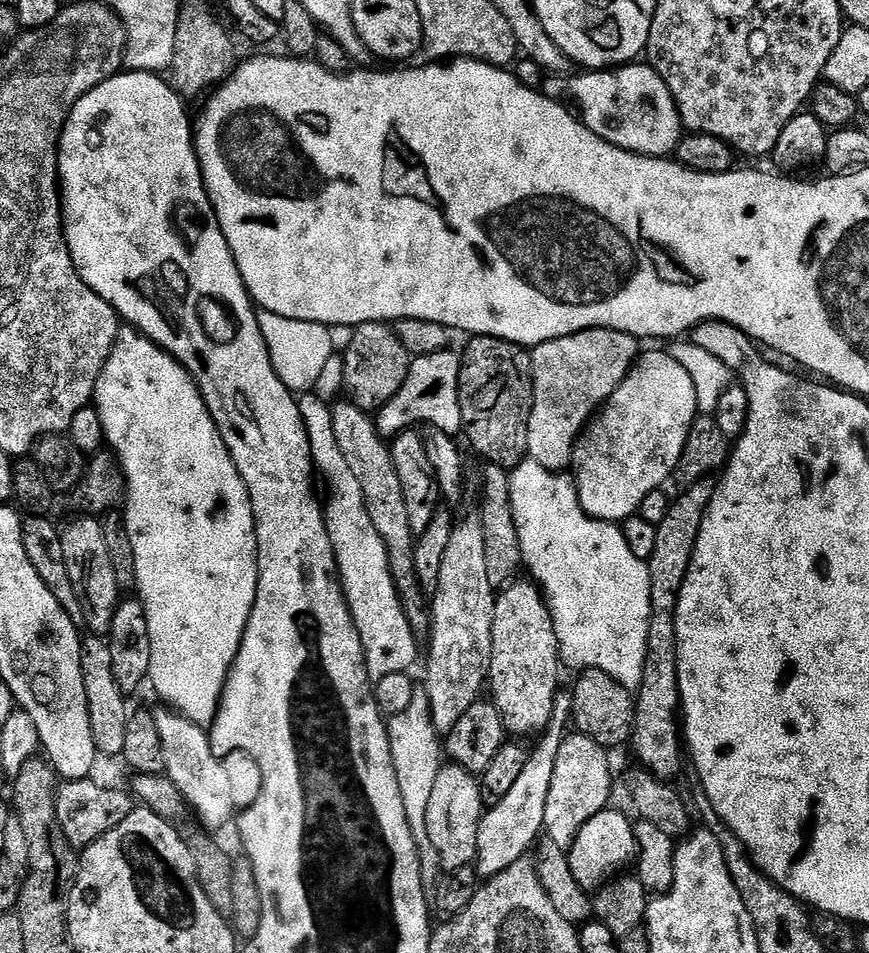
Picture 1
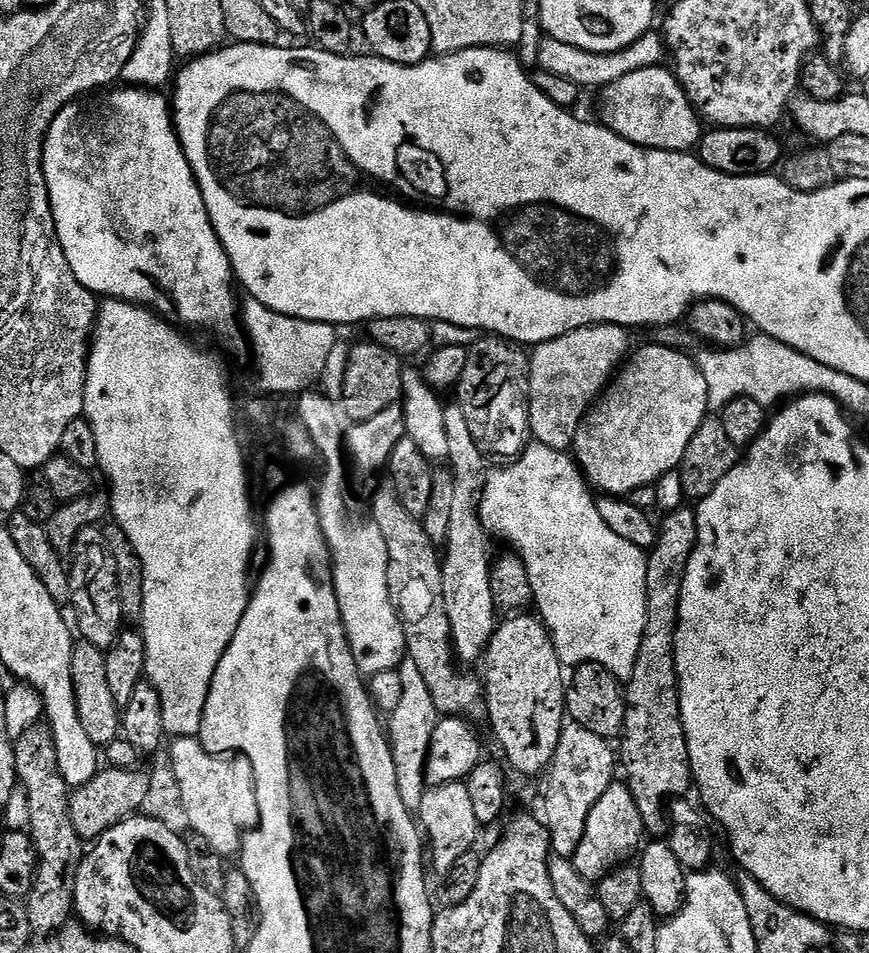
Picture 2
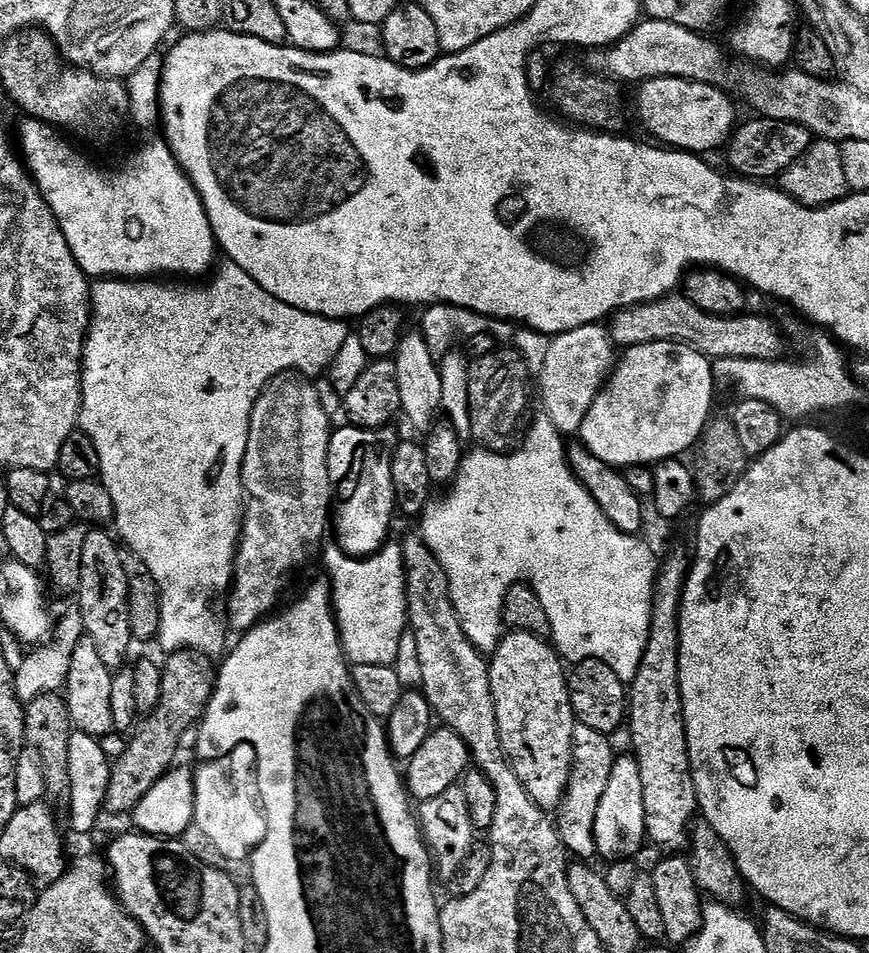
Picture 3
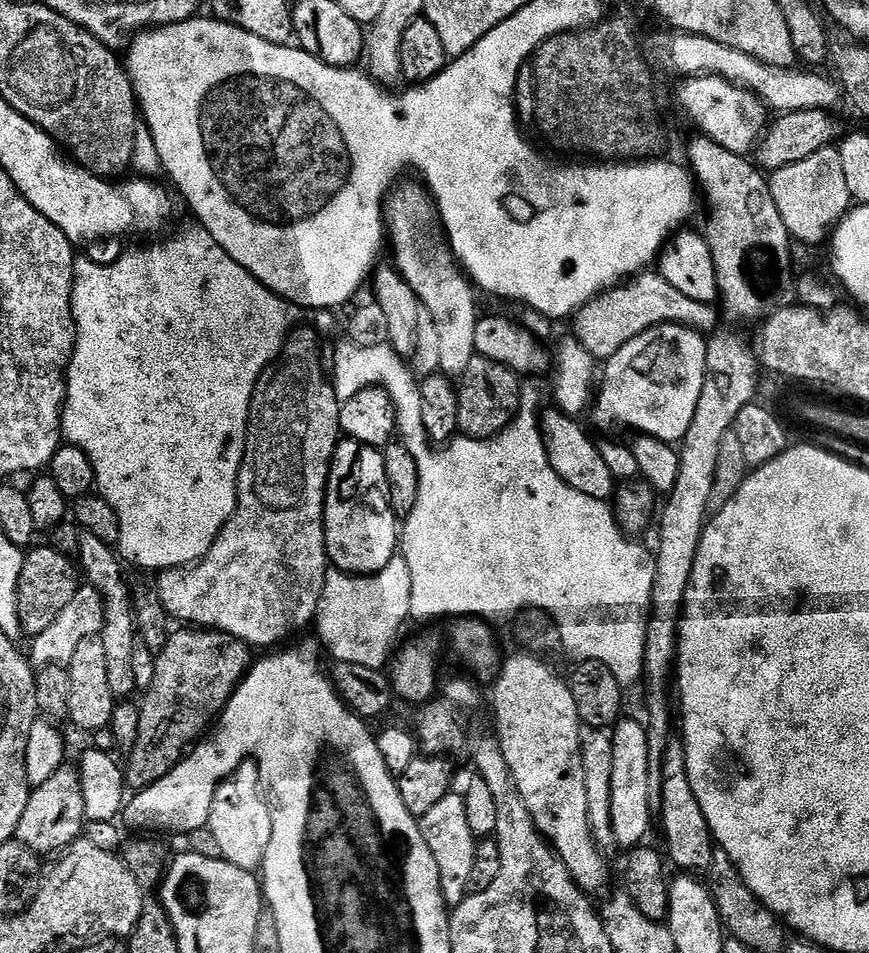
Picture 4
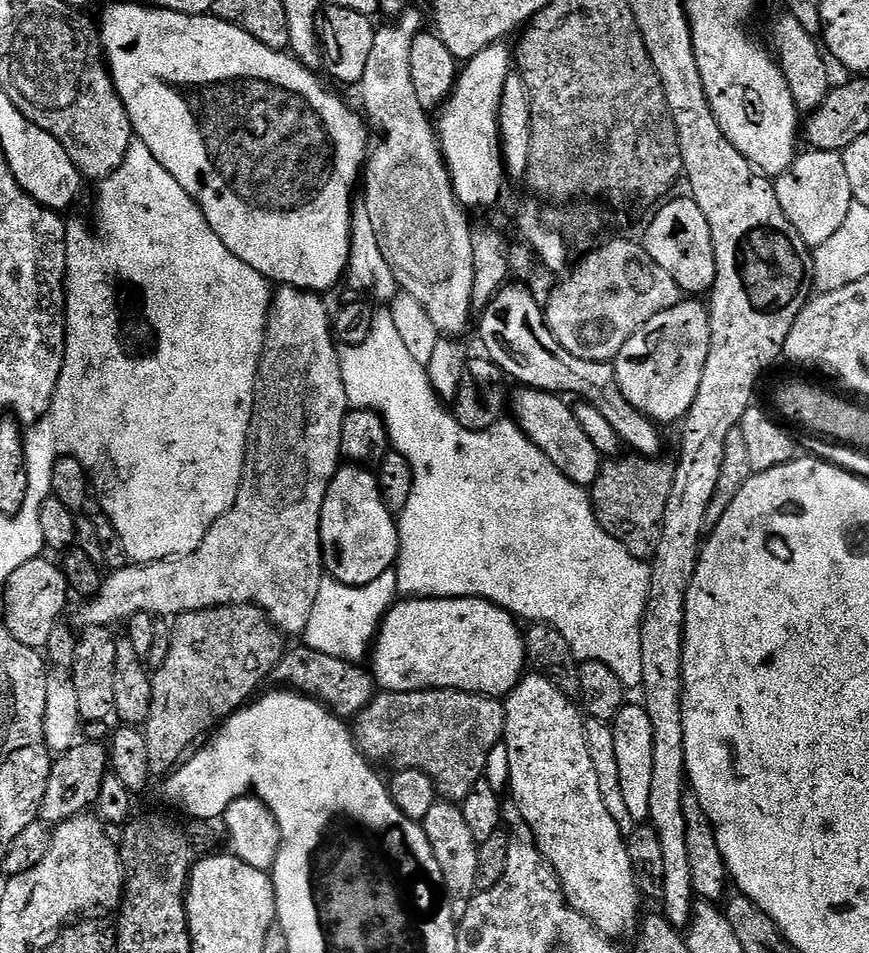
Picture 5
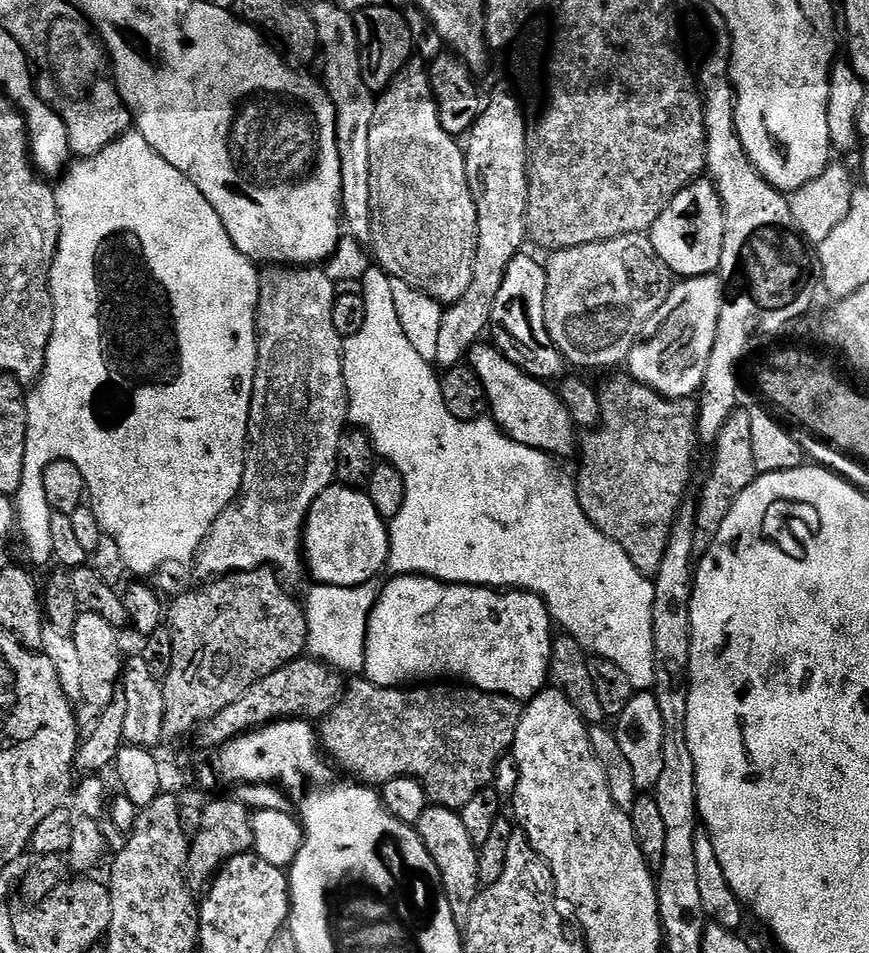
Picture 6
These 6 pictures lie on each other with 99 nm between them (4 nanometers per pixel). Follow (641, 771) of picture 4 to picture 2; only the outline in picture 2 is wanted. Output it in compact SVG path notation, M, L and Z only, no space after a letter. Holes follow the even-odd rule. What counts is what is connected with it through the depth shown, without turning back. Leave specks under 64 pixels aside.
M614 782L606 794L594 802L594 810L590 810L590 818L586 818L584 840L579 843L572 857L575 869L587 880L599 882L614 869L627 863L631 859L629 857L639 851L645 836L642 814L634 802L634 794L627 783Z

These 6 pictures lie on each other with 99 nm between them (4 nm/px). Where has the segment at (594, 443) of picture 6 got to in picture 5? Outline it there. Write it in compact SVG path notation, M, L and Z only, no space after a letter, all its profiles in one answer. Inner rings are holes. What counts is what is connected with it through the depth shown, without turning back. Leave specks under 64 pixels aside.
M624 454L601 463L598 478L590 489L592 509L602 530L626 546L634 558L648 562L658 550L662 518L666 514L666 498L670 498L675 473L675 467L669 461L667 464L664 458L637 454Z

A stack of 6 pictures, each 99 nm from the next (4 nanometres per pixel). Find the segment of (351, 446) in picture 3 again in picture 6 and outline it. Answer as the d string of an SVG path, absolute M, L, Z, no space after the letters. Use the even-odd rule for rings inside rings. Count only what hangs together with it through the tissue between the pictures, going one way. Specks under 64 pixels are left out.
M333 483L314 502L307 522L304 523L304 559L306 572L317 584L330 586L358 586L377 579L380 571L385 571L388 563L388 529L389 525L374 510L374 502L370 502L367 491L359 488L344 487L340 483Z

